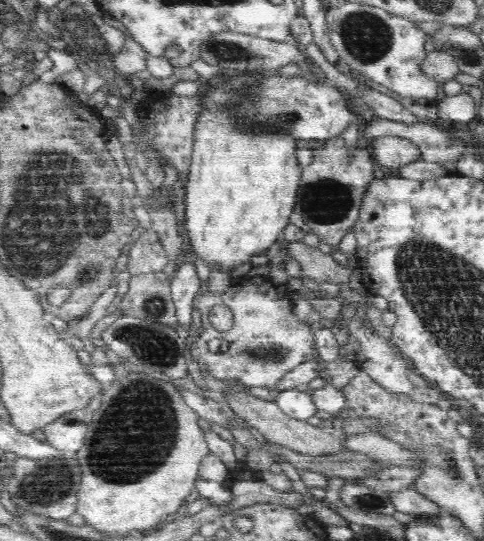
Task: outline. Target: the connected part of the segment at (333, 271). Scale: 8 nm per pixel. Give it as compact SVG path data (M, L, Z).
M292 242L286 246L277 246L288 250L290 256L296 259L305 276L312 282L320 284L348 285L350 272L338 264L330 255L326 255L318 247L310 247L303 242Z

